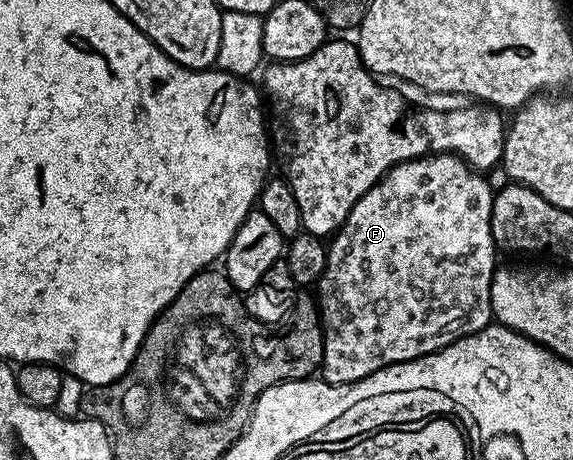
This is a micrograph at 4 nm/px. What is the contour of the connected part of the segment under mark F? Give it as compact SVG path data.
M432 153L424 157L416 157L413 161L402 161L394 165L376 184L366 192L352 207L346 222L333 234L328 245L328 263L324 267L324 275L319 279L316 292L316 304L322 318L322 338L324 339L324 355L320 366L320 377L328 384L352 384L362 380L392 363L404 363L417 357L427 356L438 349L448 347L462 337L480 332L491 324L490 288L496 262L494 253L496 246L492 239L492 203L495 190L485 181L479 170L470 168L461 157L449 153Z

